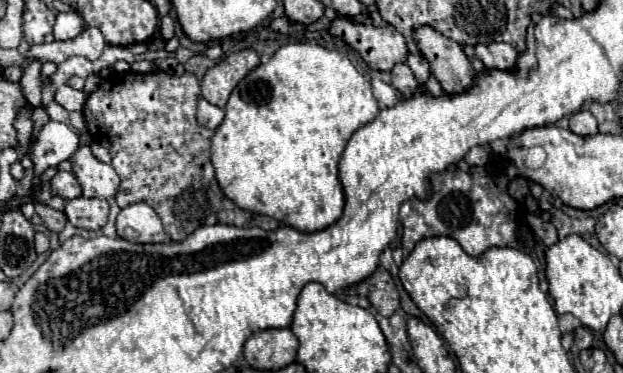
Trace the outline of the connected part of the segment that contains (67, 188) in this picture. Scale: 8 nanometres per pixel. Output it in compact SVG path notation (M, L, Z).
M58 172L54 178L52 178L52 194L56 196L62 196L66 200L72 200L72 198L78 198L82 196L82 188L76 180L76 176L72 172Z

